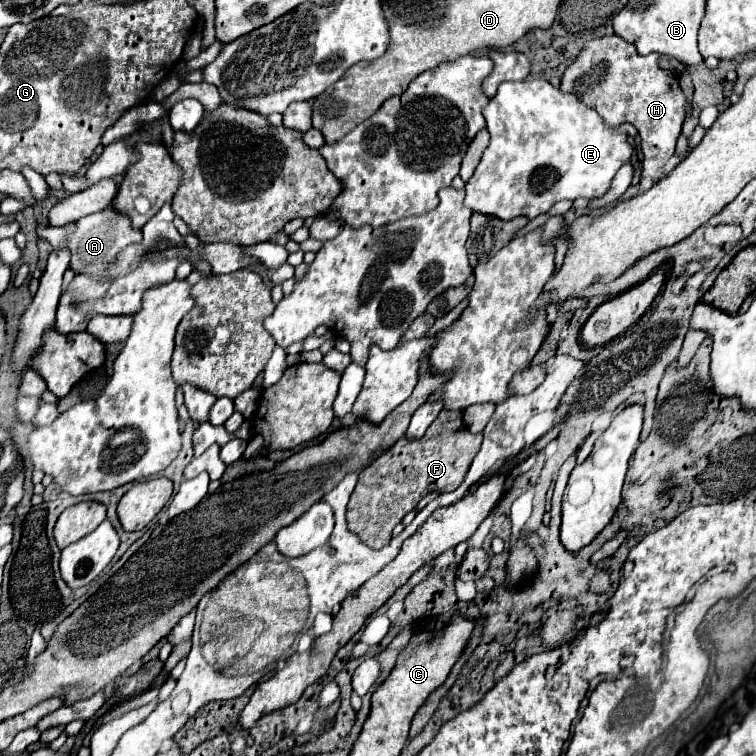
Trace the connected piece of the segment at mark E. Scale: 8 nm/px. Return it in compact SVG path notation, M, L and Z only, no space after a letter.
M543 79L501 83L497 95L489 101L483 115L487 119L491 143L485 149L473 177L465 185L465 207L473 213L491 215L501 221L511 221L521 215L535 219L563 199L575 201L577 197L603 197L619 167L631 157L631 145L627 143L625 135L605 127L601 117L593 109L585 107L573 93L561 93Z

